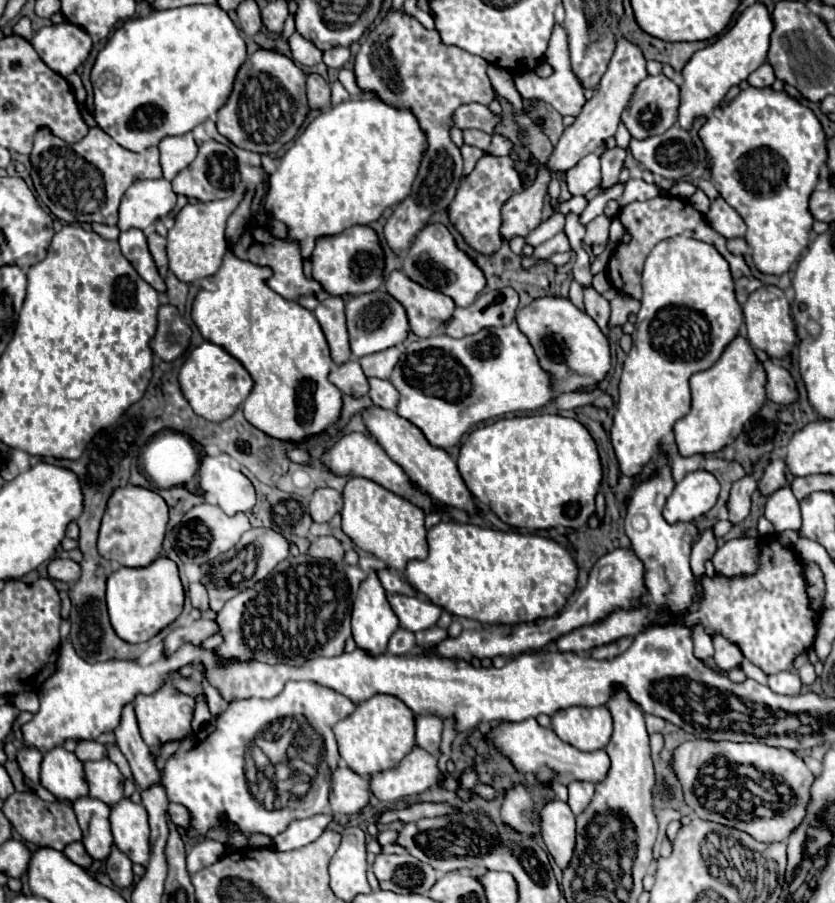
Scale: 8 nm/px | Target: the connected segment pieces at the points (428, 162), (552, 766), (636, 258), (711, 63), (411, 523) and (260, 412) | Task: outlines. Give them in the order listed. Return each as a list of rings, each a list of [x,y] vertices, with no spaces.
[[[390,11],[376,31],[368,33],[356,55],[354,73],[358,87],[376,91],[382,101],[394,107],[410,109],[428,137],[428,151],[422,159],[412,193],[396,205],[392,217],[384,225],[386,243],[396,255],[404,255],[414,233],[428,223],[434,211],[446,209],[456,195],[462,175],[462,155],[448,135],[452,127],[450,117],[454,109],[464,103],[488,105],[494,99],[486,69],[488,63],[482,57],[470,55],[458,47],[442,45],[438,31],[424,29],[414,17],[404,15],[404,11]]]
[[[526,719],[520,723],[510,723],[510,721],[498,723],[496,727],[492,727],[488,731],[488,739],[496,747],[496,751],[500,751],[504,757],[510,759],[512,767],[518,773],[524,773],[524,775],[532,773],[540,781],[556,779],[562,785],[570,785],[572,781],[600,783],[606,779],[608,769],[610,769],[610,757],[604,749],[598,749],[592,753],[582,753],[582,751],[574,749],[572,745],[566,745],[564,741],[560,741],[560,737],[552,729],[540,727],[536,723],[536,719]]]
[[[666,195],[666,197],[654,197],[650,201],[642,201],[642,203],[634,201],[634,203],[626,205],[620,211],[620,221],[632,233],[632,241],[630,243],[618,243],[618,247],[612,253],[610,263],[608,263],[608,275],[610,275],[612,287],[616,291],[624,293],[624,295],[630,295],[634,299],[642,297],[642,287],[640,287],[642,277],[640,275],[642,275],[642,265],[644,265],[648,253],[652,251],[654,245],[658,245],[660,241],[664,241],[668,237],[674,237],[674,235],[692,237],[692,239],[698,239],[698,241],[714,245],[724,255],[724,259],[730,263],[730,271],[732,271],[734,279],[750,275],[750,269],[748,269],[744,257],[742,255],[732,255],[726,249],[726,239],[720,233],[716,233],[714,229],[710,229],[710,225],[706,223],[704,215],[700,211],[696,211],[686,199]]]
[[[752,3],[744,9],[740,19],[732,29],[728,29],[724,35],[718,37],[714,45],[708,45],[694,53],[694,57],[686,63],[686,69],[682,71],[684,83],[680,87],[682,91],[682,105],[678,123],[682,129],[690,129],[694,117],[704,117],[714,111],[714,107],[720,105],[724,95],[732,85],[738,85],[744,81],[752,71],[756,71],[764,61],[766,53],[770,49],[770,33],[774,31],[774,21],[770,17],[770,11],[764,3]]]
[[[352,477],[346,483],[342,497],[342,531],[360,549],[376,555],[396,571],[404,571],[410,559],[424,559],[428,555],[424,511],[420,507],[364,477]]]
[[[228,251],[222,259],[220,271],[212,277],[216,289],[198,291],[192,303],[192,321],[196,323],[206,341],[226,349],[250,373],[254,387],[246,397],[246,401],[242,403],[244,417],[270,437],[284,441],[302,441],[312,433],[322,433],[326,427],[338,421],[342,409],[342,393],[336,385],[328,381],[328,373],[334,363],[330,359],[326,337],[316,317],[312,315],[312,311],[304,309],[296,301],[288,301],[278,293],[274,293],[266,283],[270,277],[272,277],[270,267],[242,261]]]

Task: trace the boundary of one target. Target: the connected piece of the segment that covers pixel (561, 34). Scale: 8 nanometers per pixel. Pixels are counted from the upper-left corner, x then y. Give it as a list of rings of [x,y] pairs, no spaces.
[[[554,25],[554,31],[552,31],[552,37],[550,37],[550,43],[548,43],[548,49],[544,53],[544,61],[550,63],[552,67],[552,75],[550,77],[538,77],[534,71],[526,71],[526,73],[520,73],[516,75],[514,83],[516,83],[516,89],[522,97],[526,99],[540,99],[540,101],[546,101],[550,103],[560,115],[572,115],[572,117],[578,117],[584,103],[586,103],[586,97],[584,97],[584,89],[580,85],[580,81],[576,79],[576,75],[572,73],[570,69],[570,57],[568,57],[568,39],[566,39],[566,31],[562,29],[562,25]]]

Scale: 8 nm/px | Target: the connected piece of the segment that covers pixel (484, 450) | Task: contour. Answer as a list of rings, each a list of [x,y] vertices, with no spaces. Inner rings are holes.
[[[548,413],[498,419],[492,425],[478,427],[460,447],[458,469],[466,487],[480,503],[486,503],[504,523],[524,529],[550,529],[558,525],[568,529],[584,527],[594,513],[594,499],[602,481],[600,455],[588,429],[576,419]]]

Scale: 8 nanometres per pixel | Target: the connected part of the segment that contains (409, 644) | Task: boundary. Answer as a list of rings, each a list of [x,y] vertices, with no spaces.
[[[396,629],[394,635],[390,637],[388,641],[388,653],[394,653],[394,655],[402,655],[402,653],[416,653],[418,651],[418,645],[416,645],[416,639],[414,639],[414,633],[406,631],[406,629]]]

